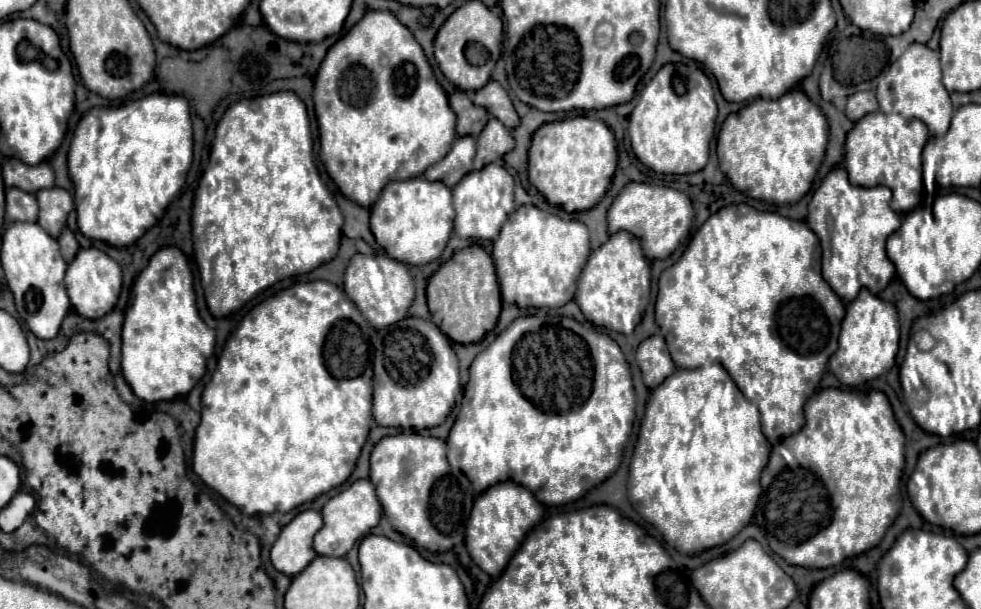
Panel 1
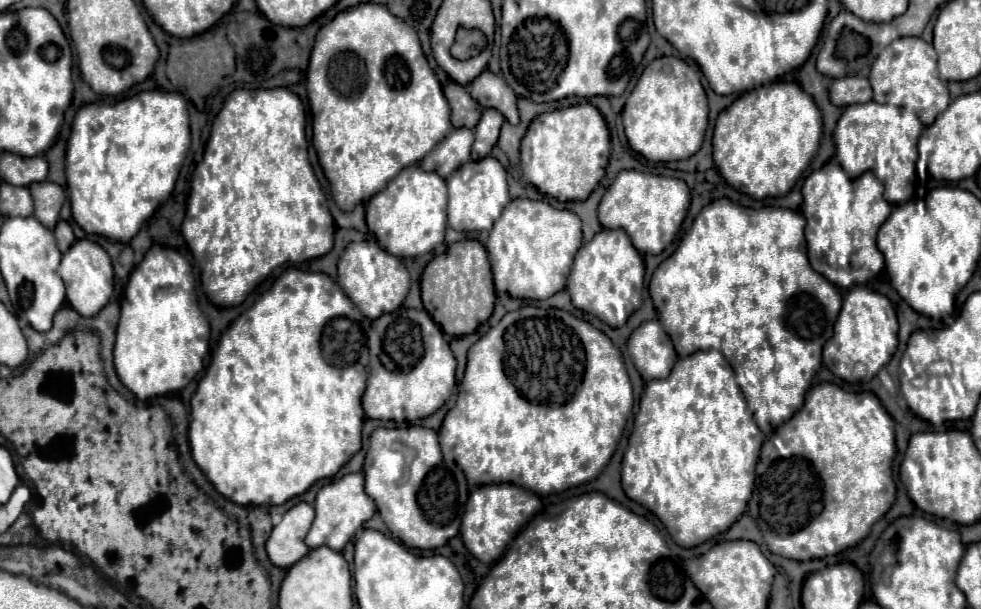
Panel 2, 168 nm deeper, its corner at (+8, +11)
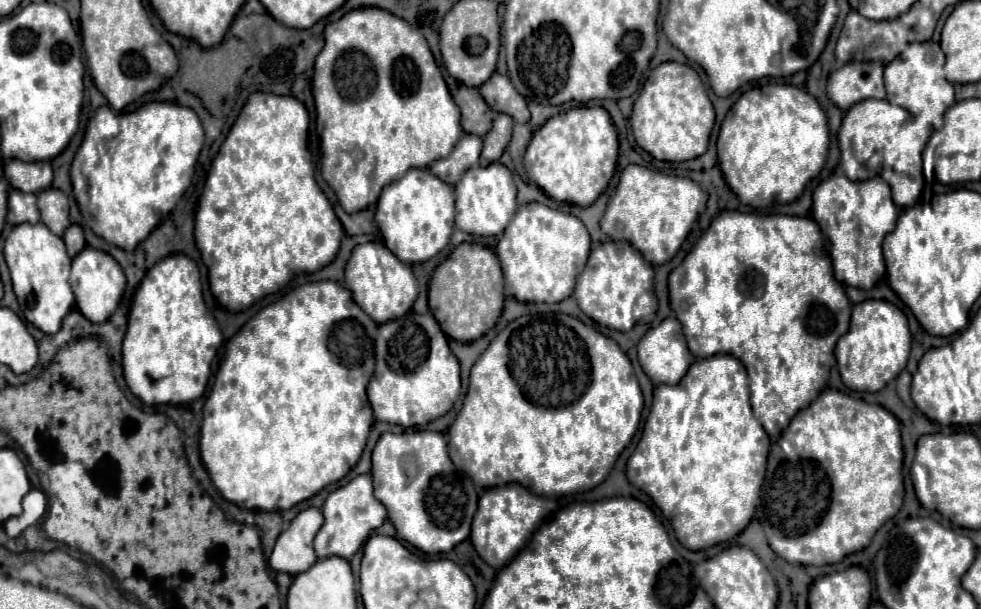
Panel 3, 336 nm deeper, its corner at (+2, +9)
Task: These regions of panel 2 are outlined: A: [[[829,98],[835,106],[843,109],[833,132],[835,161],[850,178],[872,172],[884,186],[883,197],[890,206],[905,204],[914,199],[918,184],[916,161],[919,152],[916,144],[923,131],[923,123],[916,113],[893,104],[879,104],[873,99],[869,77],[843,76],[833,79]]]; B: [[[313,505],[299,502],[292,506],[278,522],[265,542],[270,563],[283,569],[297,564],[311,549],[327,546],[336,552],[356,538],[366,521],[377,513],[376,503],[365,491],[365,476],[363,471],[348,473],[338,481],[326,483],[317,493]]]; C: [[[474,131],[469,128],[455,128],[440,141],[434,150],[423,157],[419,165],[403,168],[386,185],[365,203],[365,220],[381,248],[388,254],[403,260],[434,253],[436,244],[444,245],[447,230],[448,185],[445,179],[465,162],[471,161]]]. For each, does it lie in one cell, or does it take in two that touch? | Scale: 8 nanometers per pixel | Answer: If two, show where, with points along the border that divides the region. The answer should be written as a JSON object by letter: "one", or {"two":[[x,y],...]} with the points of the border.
{"A":{"two":[[873,99],[850,103],[842,108]]},"B":{"two":[[313,505],[313,521],[304,537],[304,543],[310,549]]},"C":{"two":[[418,166],[427,171],[433,171],[444,179]]}}

